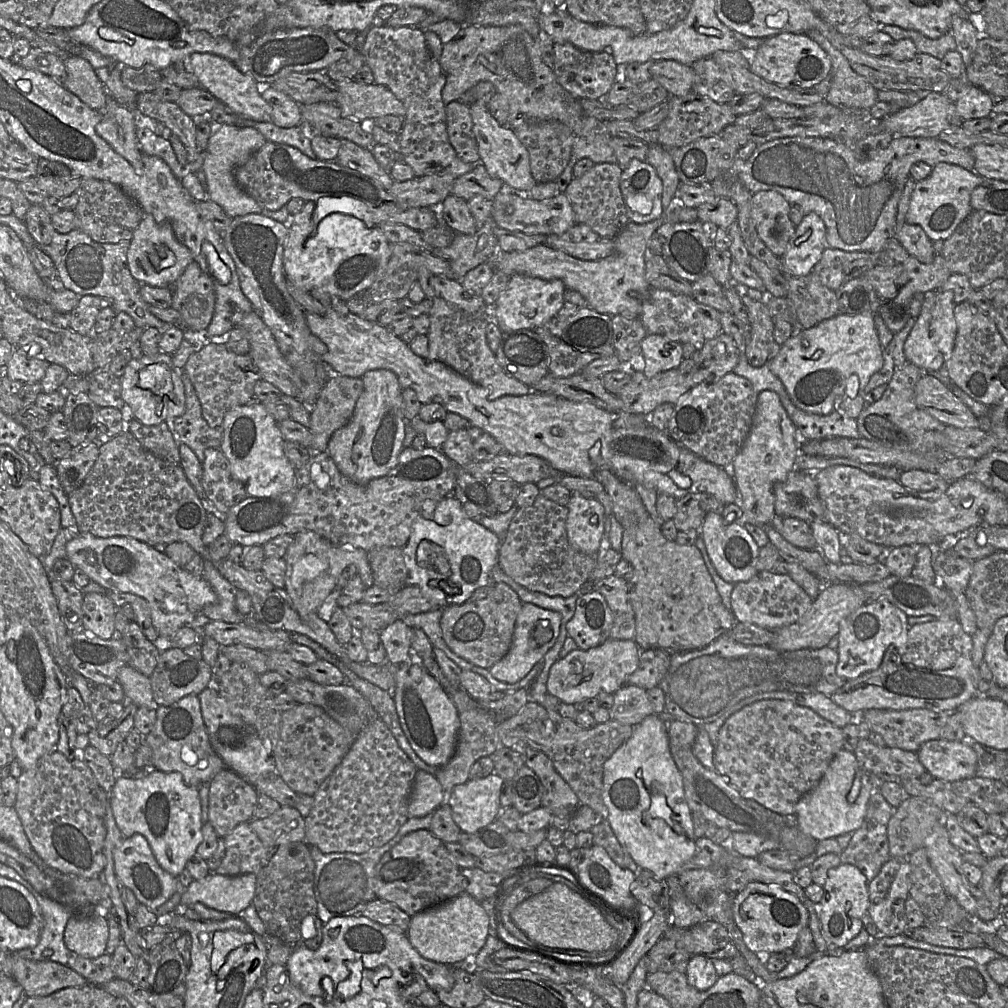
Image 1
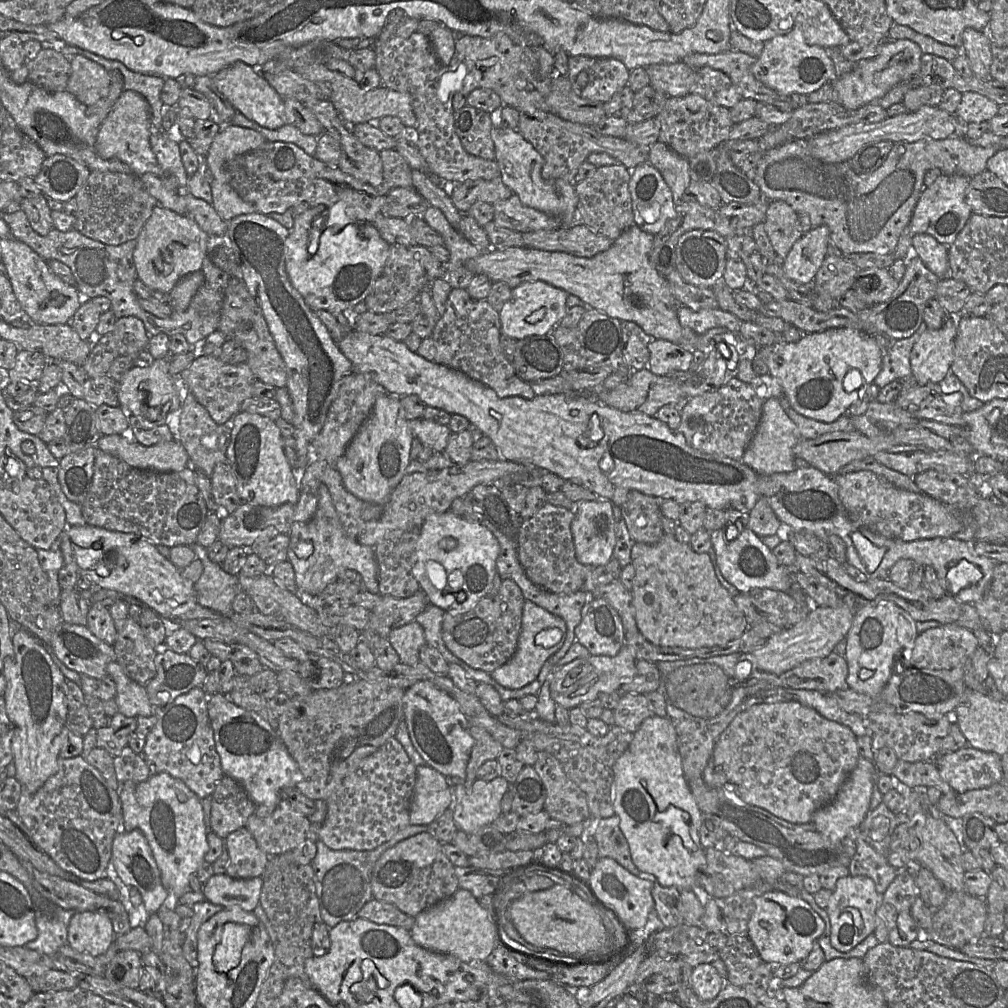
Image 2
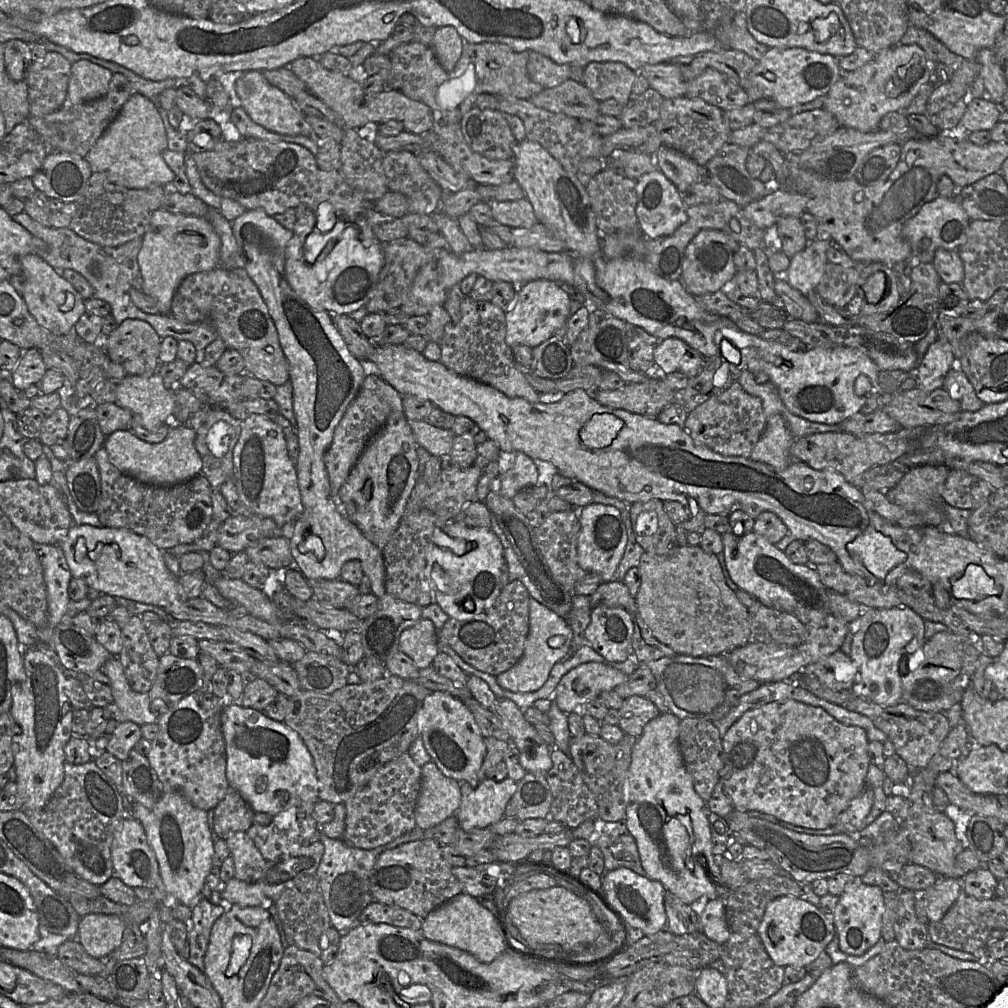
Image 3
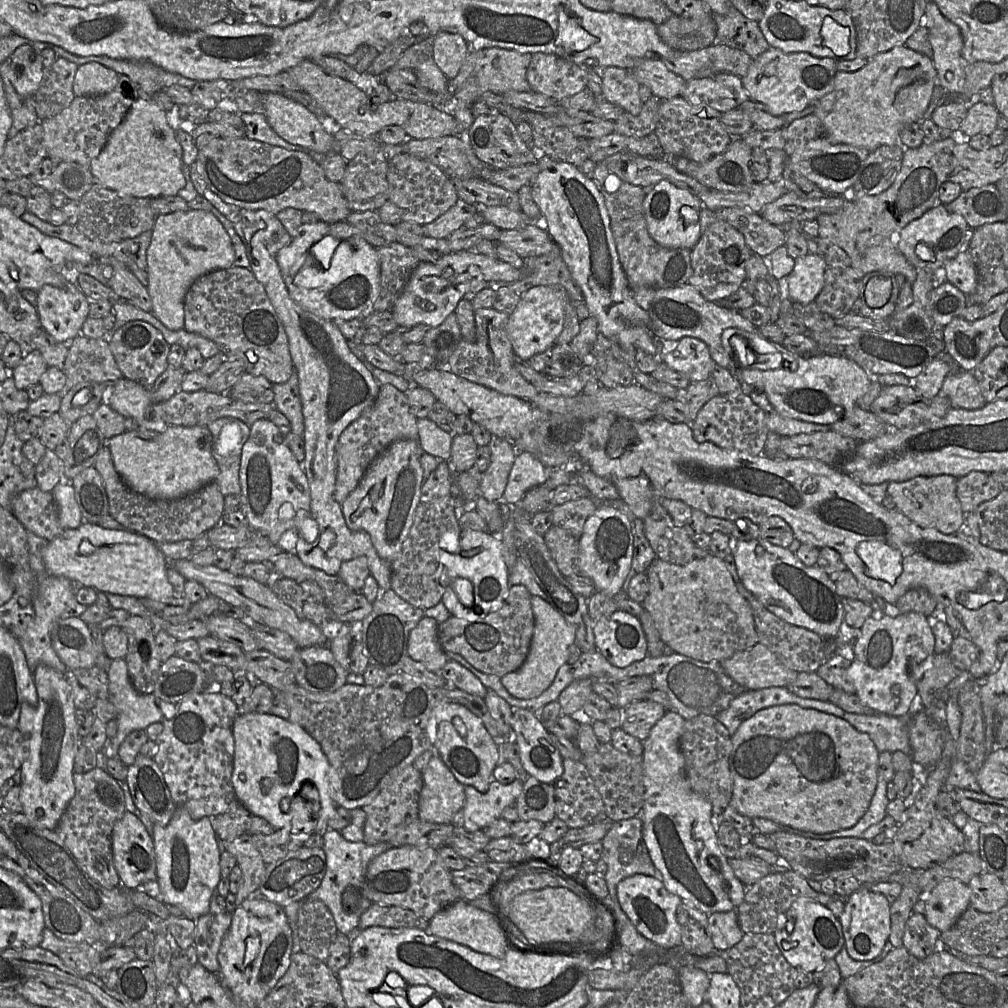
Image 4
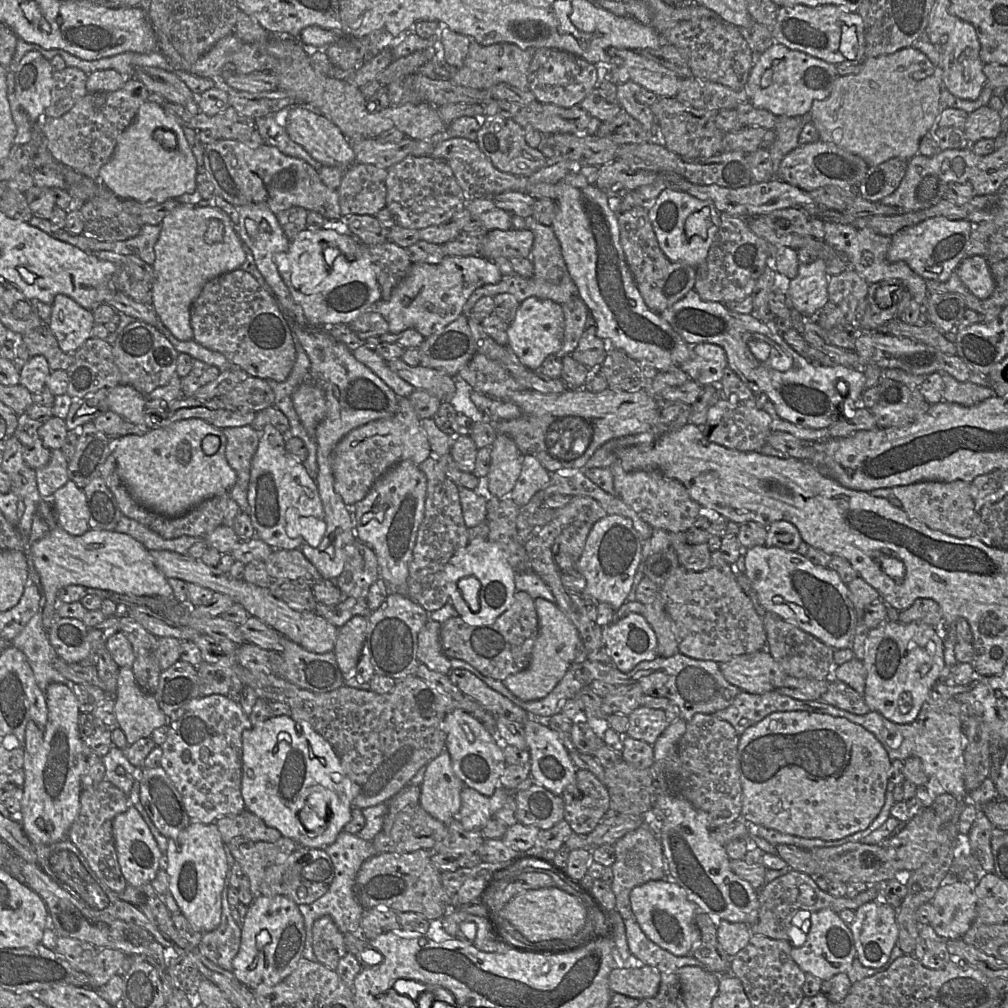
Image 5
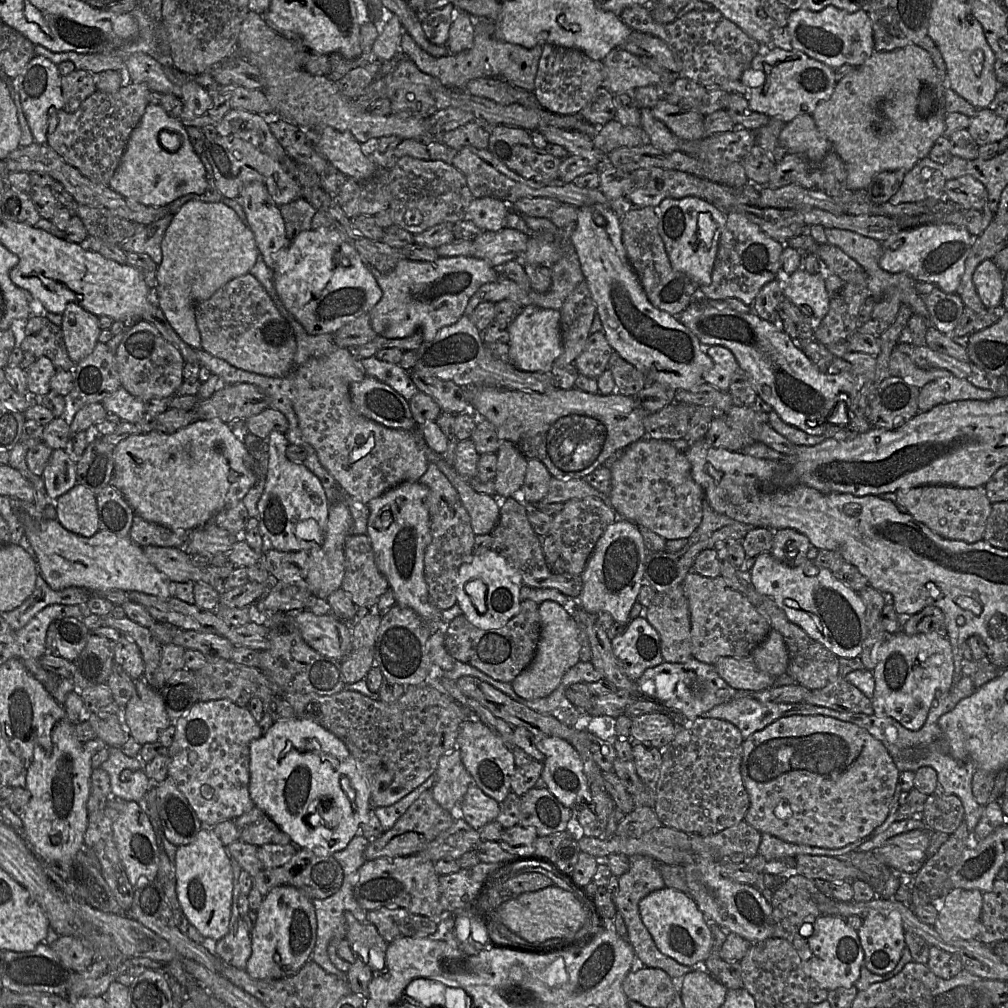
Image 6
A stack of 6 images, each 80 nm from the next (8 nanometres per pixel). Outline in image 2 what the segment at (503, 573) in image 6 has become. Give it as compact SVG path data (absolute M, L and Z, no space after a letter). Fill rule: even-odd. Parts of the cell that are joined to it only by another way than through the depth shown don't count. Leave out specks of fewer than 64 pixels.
M451 510L443 514L431 514L420 526L413 574L419 583L420 591L427 597L430 604L440 607L445 612L465 613L488 595L495 576L499 576L496 567L499 552L497 538L482 523L466 520ZM448 537L457 541L456 547L449 551L439 546L440 541ZM429 561L442 565L446 570L446 588L439 589L432 583L430 579L432 566L427 567Z

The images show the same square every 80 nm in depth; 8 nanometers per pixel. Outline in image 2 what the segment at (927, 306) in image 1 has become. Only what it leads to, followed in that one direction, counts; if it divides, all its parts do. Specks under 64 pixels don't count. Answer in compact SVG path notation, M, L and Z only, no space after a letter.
M956 316L948 317L939 329L925 329L910 353L912 375L917 384L940 383L950 372L955 356Z

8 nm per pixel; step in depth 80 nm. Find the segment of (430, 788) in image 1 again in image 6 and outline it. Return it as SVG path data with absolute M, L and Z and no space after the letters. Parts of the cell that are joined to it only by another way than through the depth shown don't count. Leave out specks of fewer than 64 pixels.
M458 748L444 754L435 772L436 781L430 789L435 801L444 809L457 812L473 778L464 766Z

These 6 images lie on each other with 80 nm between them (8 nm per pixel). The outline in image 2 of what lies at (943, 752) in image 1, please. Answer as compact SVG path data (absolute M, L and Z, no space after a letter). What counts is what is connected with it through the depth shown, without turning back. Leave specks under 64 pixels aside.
M969 744L934 760L941 777L957 793L987 788L1002 782L1001 756Z

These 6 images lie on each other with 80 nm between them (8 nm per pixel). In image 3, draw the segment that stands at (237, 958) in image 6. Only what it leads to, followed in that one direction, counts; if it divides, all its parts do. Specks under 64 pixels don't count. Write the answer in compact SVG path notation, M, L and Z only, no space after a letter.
M199 899L191 909L188 962L203 971L212 927L226 907Z

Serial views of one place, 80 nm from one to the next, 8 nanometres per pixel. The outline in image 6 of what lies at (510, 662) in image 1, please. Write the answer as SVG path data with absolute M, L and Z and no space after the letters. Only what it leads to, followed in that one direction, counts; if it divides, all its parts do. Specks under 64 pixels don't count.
M553 601L539 604L538 611L541 619L541 634L534 659L511 682L515 693L527 700L548 696L558 686L566 671L580 661L578 626L570 613Z

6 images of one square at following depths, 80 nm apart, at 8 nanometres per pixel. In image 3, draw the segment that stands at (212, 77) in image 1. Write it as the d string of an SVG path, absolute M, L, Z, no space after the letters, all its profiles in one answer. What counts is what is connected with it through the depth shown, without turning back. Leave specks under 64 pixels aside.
M250 70L242 72L236 81L235 92L238 106L243 108L255 123L265 129L283 135L315 137L315 134L305 119L304 113L289 96L271 85L261 71Z

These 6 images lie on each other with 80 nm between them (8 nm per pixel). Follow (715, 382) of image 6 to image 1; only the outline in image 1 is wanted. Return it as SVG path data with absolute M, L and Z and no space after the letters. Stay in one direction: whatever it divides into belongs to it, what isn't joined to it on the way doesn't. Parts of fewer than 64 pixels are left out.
M647 333L640 346L644 360L642 372L648 378L678 368L684 359L682 344L660 334Z

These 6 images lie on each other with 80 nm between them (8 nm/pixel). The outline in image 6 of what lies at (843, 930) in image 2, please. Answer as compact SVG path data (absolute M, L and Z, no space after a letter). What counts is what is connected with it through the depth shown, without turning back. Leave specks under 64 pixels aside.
M877 913L863 918L857 933L864 951L865 967L878 975L887 975L893 972L906 949L905 932L899 917Z

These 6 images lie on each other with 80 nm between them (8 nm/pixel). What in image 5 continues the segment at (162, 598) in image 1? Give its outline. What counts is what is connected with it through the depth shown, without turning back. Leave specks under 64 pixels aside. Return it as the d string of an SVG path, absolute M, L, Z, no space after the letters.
M56 525L33 544L31 554L43 594L38 612L42 612L43 628L48 638L51 627L60 619L56 612L56 598L59 591L68 585L83 585L140 596L173 598L173 589L155 564L151 551L125 533L90 528L78 536L71 535Z

